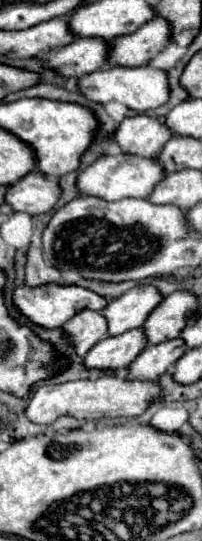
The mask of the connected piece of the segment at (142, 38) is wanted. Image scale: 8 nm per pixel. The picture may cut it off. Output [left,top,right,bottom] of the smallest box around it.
[108,17,172,67]

